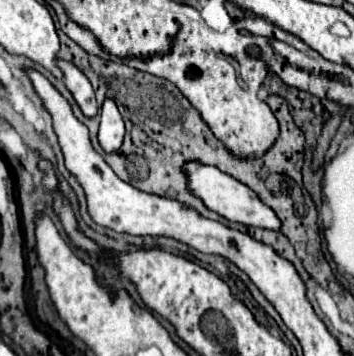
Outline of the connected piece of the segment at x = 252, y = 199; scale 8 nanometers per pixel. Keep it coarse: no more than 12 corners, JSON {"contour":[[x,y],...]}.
{"contour":[[183,163],[187,191],[221,217],[277,231],[281,221],[219,167]]}

